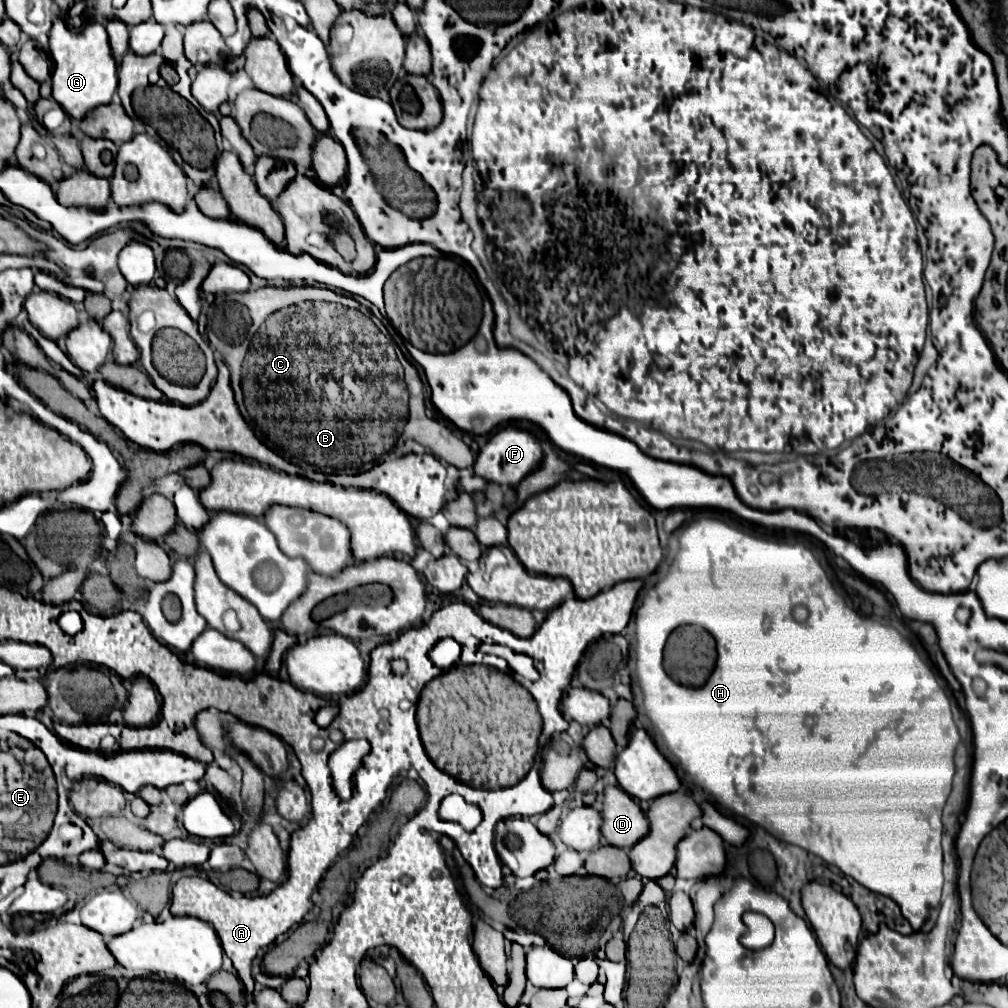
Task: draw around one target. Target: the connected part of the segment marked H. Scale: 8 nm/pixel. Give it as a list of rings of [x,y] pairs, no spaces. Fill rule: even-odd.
[[[700,519],[682,529],[680,553],[674,565],[670,567],[668,575],[646,593],[642,607],[638,609],[636,635],[638,679],[644,693],[647,716],[662,735],[668,751],[676,757],[692,781],[708,791],[718,805],[730,809],[734,815],[746,817],[750,823],[764,827],[770,835],[784,843],[808,849],[828,865],[834,865],[844,875],[856,879],[866,889],[890,897],[900,905],[902,915],[910,921],[912,929],[918,931],[930,919],[930,909],[938,907],[944,885],[940,847],[942,807],[952,787],[954,751],[960,735],[954,725],[946,693],[938,685],[932,669],[910,645],[910,641],[904,639],[894,627],[876,623],[874,619],[862,617],[854,609],[846,607],[844,597],[836,593],[824,569],[804,545],[758,539],[718,519]],[[796,607],[804,609],[804,621],[794,615]],[[664,693],[672,693],[672,701],[662,701]],[[840,705],[844,705],[844,721],[840,721],[840,713],[836,713]]]

